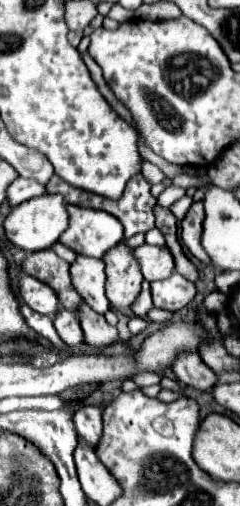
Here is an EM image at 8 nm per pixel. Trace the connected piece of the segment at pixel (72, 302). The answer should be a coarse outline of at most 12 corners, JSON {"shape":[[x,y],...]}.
{"shape":[[52,250],[32,252],[22,270],[48,284],[75,312],[83,300],[70,282],[70,264]]}

